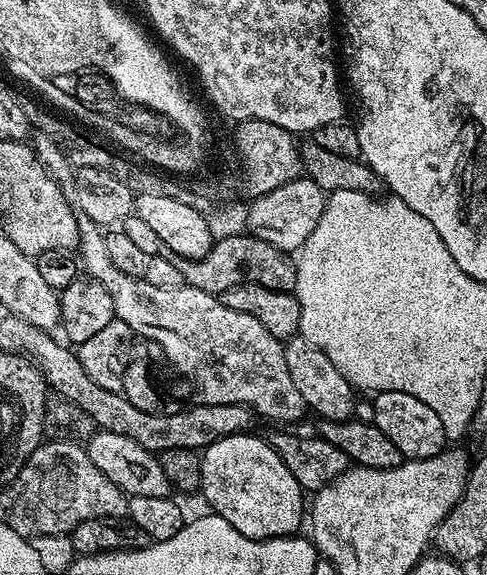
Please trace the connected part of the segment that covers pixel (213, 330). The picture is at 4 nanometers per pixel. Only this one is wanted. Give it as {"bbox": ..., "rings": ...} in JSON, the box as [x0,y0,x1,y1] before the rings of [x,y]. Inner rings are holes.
{"bbox":[77,215,305,424],"rings":[[[78,215],[79,244],[77,258],[85,271],[86,277],[95,278],[105,284],[105,292],[113,296],[115,316],[120,318],[136,335],[150,335],[154,326],[163,326],[163,330],[175,330],[177,340],[187,338],[188,351],[193,352],[193,361],[199,365],[199,378],[203,378],[203,388],[207,389],[207,398],[211,404],[241,404],[251,407],[256,415],[272,418],[275,424],[295,422],[305,414],[303,397],[293,384],[293,376],[289,376],[289,364],[285,364],[284,343],[261,324],[261,320],[253,320],[253,316],[245,316],[245,312],[237,312],[237,308],[229,308],[222,297],[205,292],[201,288],[193,288],[186,284],[173,288],[157,288],[157,284],[149,284],[134,274],[121,272],[113,260],[109,260],[109,251],[105,248],[104,231],[89,216]]]}

